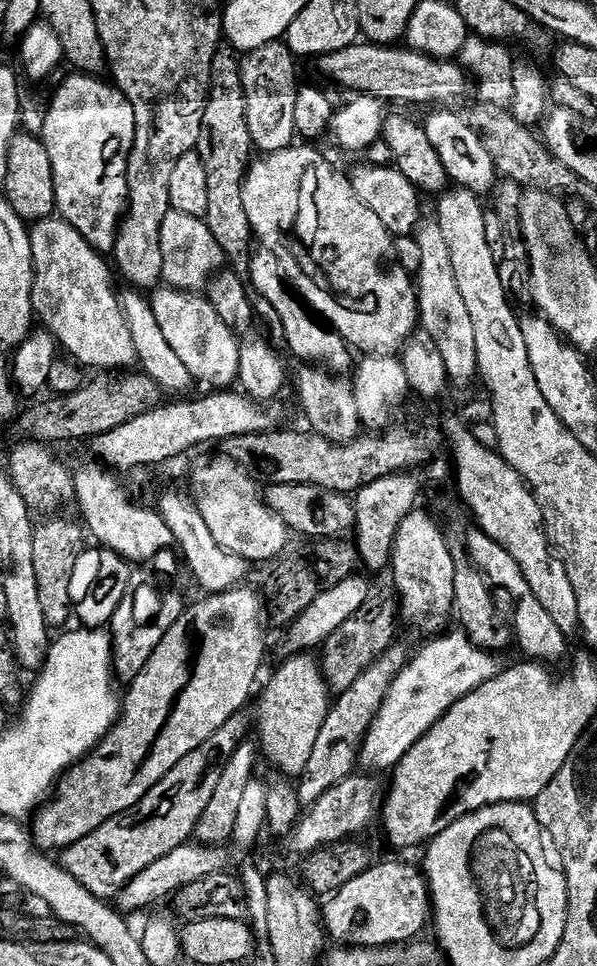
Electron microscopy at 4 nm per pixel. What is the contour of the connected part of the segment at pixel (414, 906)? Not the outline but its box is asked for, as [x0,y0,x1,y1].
[322,860,432,948]

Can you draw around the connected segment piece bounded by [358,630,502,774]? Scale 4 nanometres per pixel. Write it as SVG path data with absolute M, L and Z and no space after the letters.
M455 631L432 641L416 657L413 655L394 678L358 749L359 763L368 767L365 769L376 774L383 768L395 769L396 763L447 714L454 702L500 675L502 668L496 665L493 653L476 648L463 631Z

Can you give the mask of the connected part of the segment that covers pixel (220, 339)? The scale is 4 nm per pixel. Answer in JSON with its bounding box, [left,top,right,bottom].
[150,286,240,390]

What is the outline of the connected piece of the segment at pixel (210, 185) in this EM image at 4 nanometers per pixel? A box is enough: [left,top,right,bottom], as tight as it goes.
[198,51,254,261]

